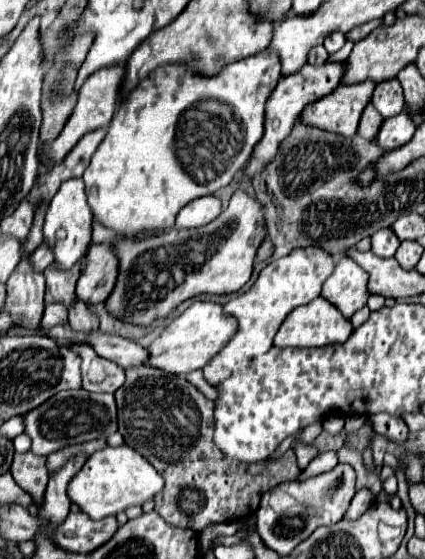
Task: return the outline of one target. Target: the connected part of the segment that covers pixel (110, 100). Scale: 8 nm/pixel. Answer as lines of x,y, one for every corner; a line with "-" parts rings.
117,65
117,69
101,69
101,73
93,73
93,77
89,77
89,81
85,81
85,85
81,87
81,93
77,93
77,103
75,109
71,111
67,123
63,125
63,129
59,131
59,135
55,139
49,139
43,143
43,151
39,155
39,161
43,167
53,169
55,165
59,165
65,155
77,145
77,141
99,127
107,127
113,119
113,113
117,111
117,93
119,93
119,85
121,85
121,77
123,77
123,65

